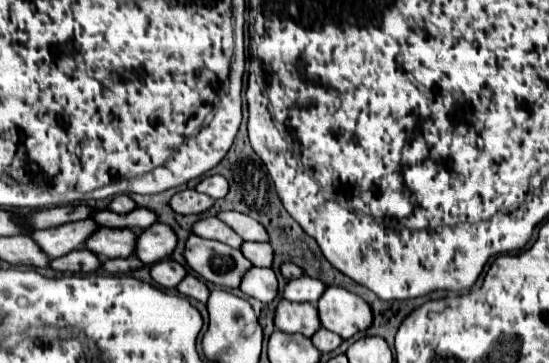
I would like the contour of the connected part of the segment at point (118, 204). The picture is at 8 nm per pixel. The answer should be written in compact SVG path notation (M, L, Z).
M114 196L114 200L108 204L108 210L116 212L116 214L126 214L134 208L136 208L136 204L128 196Z

